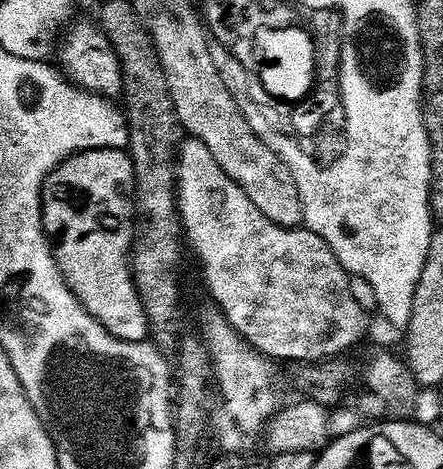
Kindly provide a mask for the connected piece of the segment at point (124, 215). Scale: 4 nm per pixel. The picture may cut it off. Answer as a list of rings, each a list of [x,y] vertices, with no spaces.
[[[89,147],[62,159],[43,182],[43,231],[53,244],[55,263],[77,301],[113,337],[144,342],[148,338],[147,314],[131,276],[131,240],[137,230],[135,174],[130,154],[117,147]]]

